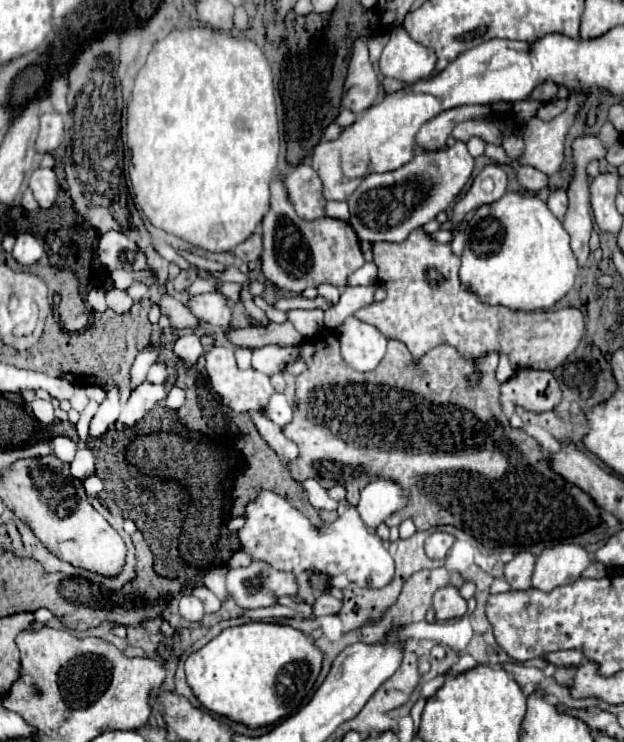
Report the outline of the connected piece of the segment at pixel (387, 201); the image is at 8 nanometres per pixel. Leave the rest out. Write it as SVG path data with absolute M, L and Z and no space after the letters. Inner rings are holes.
M455 142L451 148L425 150L393 172L371 174L347 198L351 214L349 224L357 232L359 240L403 242L415 228L425 226L435 220L439 212L447 210L447 206L465 188L473 168L475 158L469 154L467 146L463 142Z

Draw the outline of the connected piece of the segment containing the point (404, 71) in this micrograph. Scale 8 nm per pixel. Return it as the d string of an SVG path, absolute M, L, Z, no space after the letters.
M401 26L391 30L391 38L383 48L379 60L383 76L401 80L405 84L413 84L415 80L431 76L435 64L437 64L435 52L415 42Z

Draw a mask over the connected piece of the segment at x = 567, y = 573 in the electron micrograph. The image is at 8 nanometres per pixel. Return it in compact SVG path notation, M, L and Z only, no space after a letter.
M555 544L545 548L535 562L533 588L549 592L557 586L575 582L581 572L591 564L591 556L579 544Z

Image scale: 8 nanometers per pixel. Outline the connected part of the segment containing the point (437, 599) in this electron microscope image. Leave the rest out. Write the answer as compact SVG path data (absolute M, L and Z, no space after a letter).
M447 584L435 592L433 608L437 612L437 620L461 618L467 614L467 600L459 594L459 588Z

